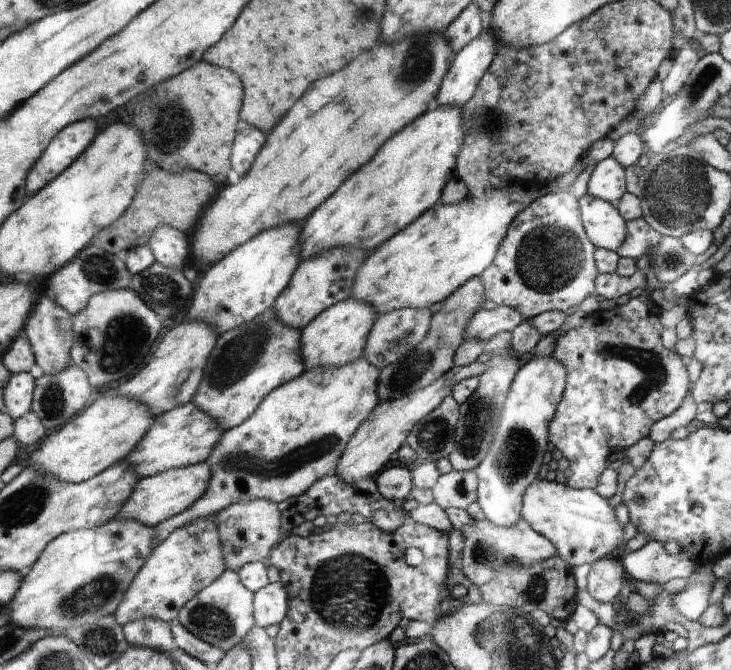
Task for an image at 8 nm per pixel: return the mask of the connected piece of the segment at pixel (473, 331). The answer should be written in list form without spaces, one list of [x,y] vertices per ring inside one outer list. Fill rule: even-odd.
[[[498,306],[496,310],[480,310],[475,314],[475,321],[467,329],[469,339],[487,342],[502,330],[514,330],[522,322],[522,314],[507,306]]]

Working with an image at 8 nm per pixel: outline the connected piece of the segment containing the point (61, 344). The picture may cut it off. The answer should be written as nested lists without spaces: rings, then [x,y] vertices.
[[[50,292],[40,296],[33,314],[25,327],[25,332],[32,341],[37,364],[41,366],[45,374],[60,374],[73,365],[75,324],[76,315],[60,306]]]

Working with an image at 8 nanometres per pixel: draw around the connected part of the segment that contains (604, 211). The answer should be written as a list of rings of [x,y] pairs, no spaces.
[[[586,192],[578,198],[583,226],[595,248],[618,250],[627,238],[627,220],[613,203]]]

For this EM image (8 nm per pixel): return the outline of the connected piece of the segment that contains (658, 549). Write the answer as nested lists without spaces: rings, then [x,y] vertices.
[[[652,540],[644,548],[628,552],[621,563],[632,578],[658,584],[674,578],[688,578],[696,570],[696,564],[688,560],[684,552],[668,554],[664,550],[664,544]]]

